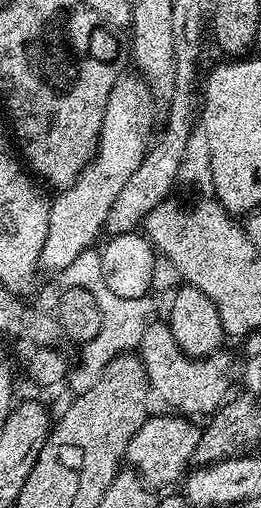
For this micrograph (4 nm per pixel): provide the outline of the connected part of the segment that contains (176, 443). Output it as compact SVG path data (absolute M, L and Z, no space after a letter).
M174 412L152 414L143 422L142 428L134 434L134 439L127 445L125 459L140 475L145 485L158 490L177 482L185 475L187 465L191 463L192 452L200 438L201 427L196 426L189 417Z

